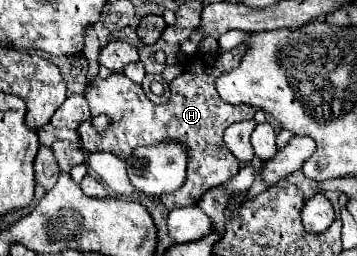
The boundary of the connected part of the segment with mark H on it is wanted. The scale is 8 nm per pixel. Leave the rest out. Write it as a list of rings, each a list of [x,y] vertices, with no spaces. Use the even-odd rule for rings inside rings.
[[[240,45],[228,53],[222,53],[222,55],[218,55],[218,53],[192,55],[192,59],[188,63],[190,67],[186,67],[182,71],[182,75],[170,83],[172,95],[166,105],[154,105],[146,97],[144,89],[138,83],[130,81],[126,75],[112,73],[106,79],[96,75],[94,81],[86,87],[84,97],[88,101],[92,117],[104,113],[112,119],[112,127],[100,135],[94,131],[90,121],[80,123],[78,135],[80,135],[82,149],[84,151],[108,151],[120,159],[128,159],[128,155],[132,155],[132,151],[140,145],[156,145],[156,143],[176,141],[186,147],[186,155],[188,155],[186,181],[174,193],[162,195],[160,201],[164,201],[164,205],[168,209],[196,205],[208,189],[228,181],[240,169],[238,159],[228,151],[222,135],[224,135],[226,127],[230,127],[236,121],[252,119],[256,111],[254,111],[254,107],[230,105],[230,103],[222,101],[216,91],[216,79],[222,73],[228,73],[234,67],[238,67],[244,51],[246,51],[246,47]]]

